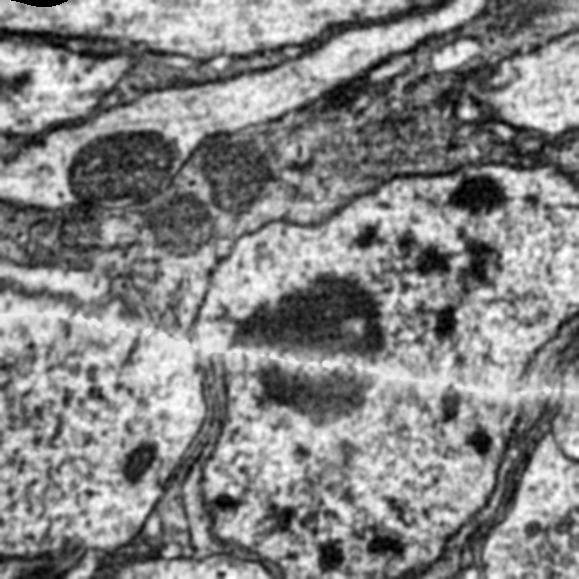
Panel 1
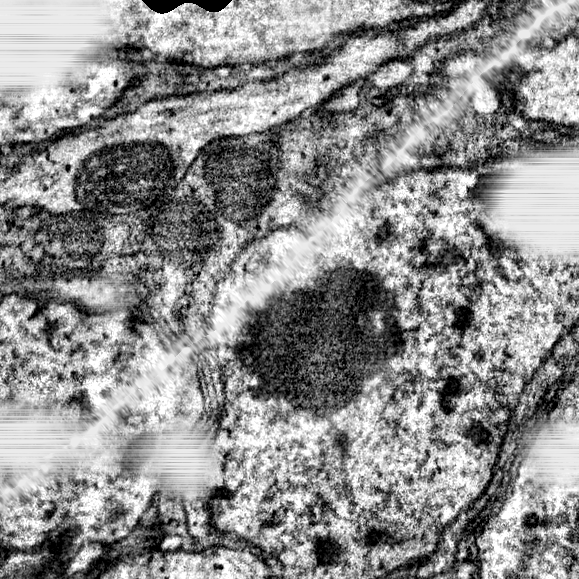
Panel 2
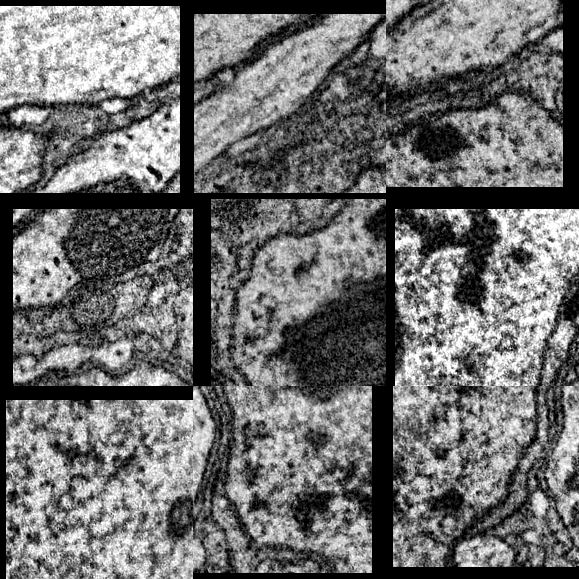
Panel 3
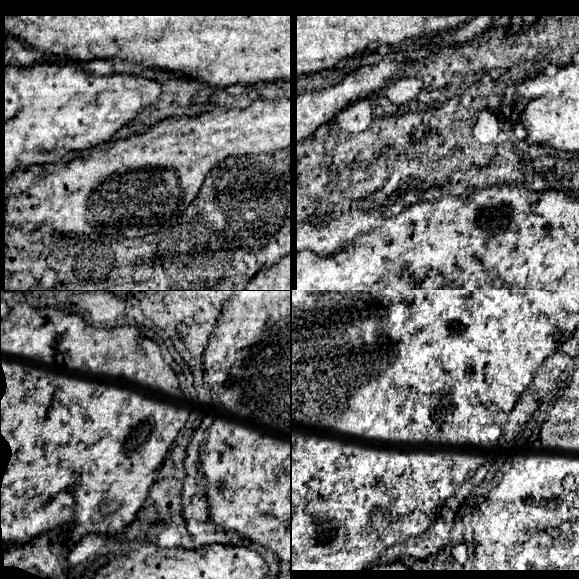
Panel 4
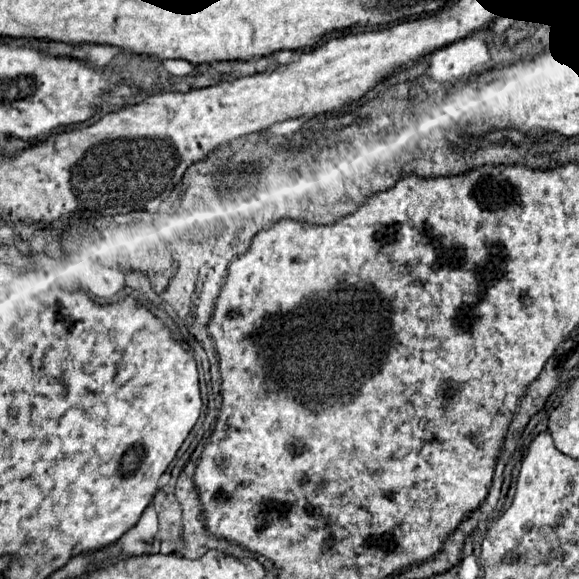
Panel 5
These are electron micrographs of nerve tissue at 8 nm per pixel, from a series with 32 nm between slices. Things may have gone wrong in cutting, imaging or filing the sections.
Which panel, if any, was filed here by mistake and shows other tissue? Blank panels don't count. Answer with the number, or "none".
none

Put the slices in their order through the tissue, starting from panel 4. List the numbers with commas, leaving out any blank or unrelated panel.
4, 2, 1, 5, 3

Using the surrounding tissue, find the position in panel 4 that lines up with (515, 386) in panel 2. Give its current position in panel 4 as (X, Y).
(506, 401)

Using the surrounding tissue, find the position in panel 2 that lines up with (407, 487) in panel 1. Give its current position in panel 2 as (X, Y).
(403, 480)

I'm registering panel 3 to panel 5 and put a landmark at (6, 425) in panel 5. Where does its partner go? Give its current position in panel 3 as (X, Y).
(52, 515)

